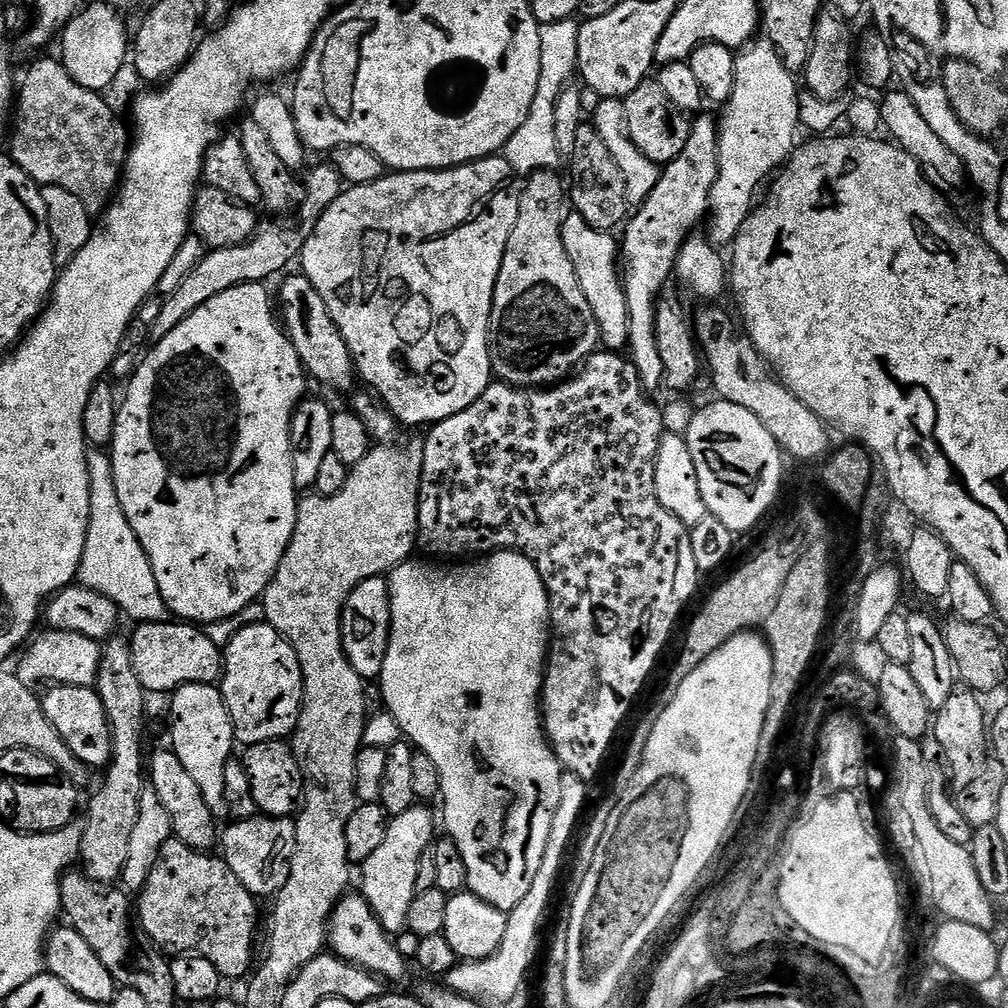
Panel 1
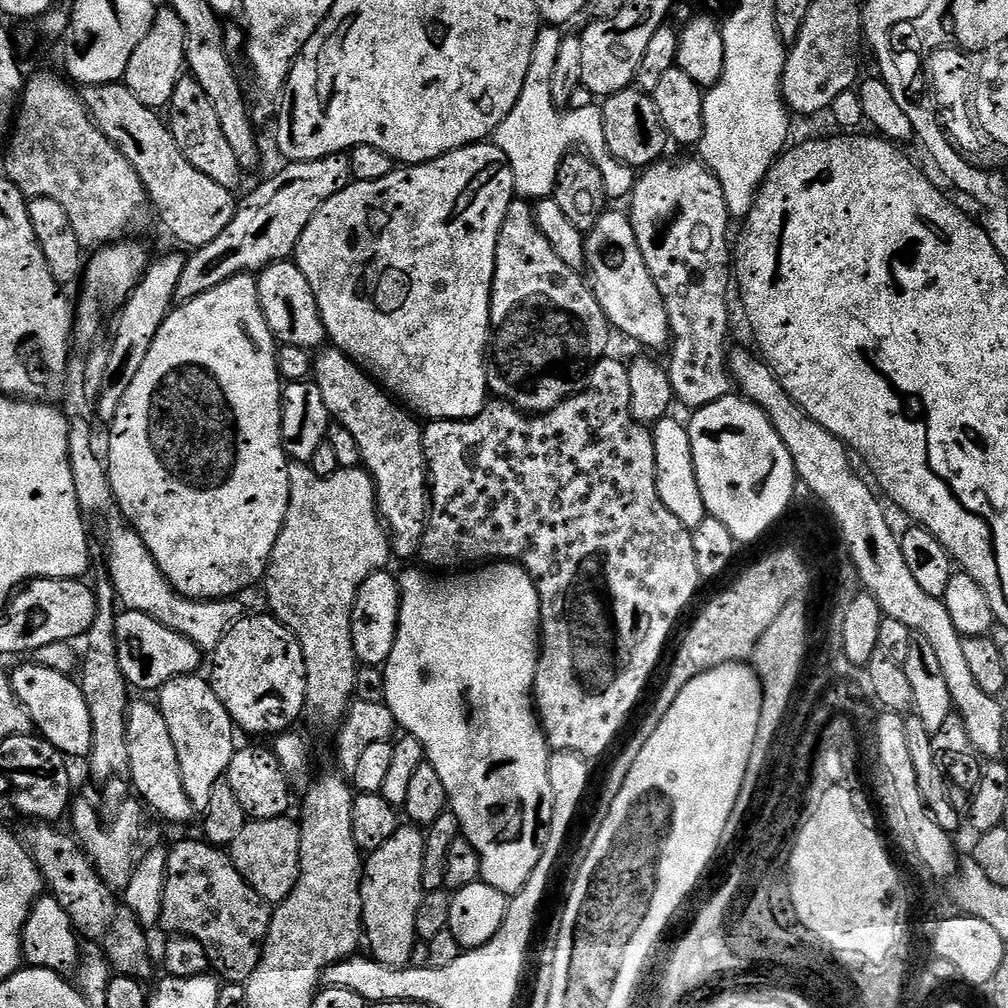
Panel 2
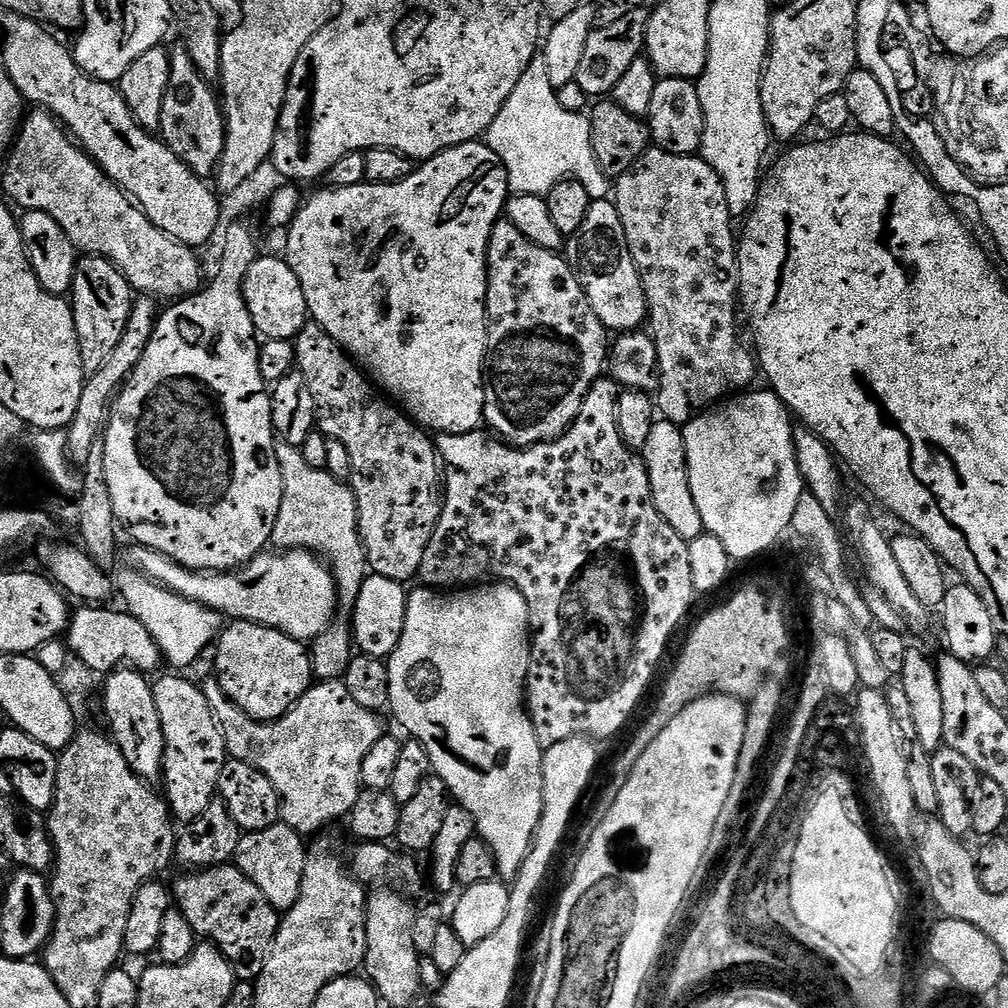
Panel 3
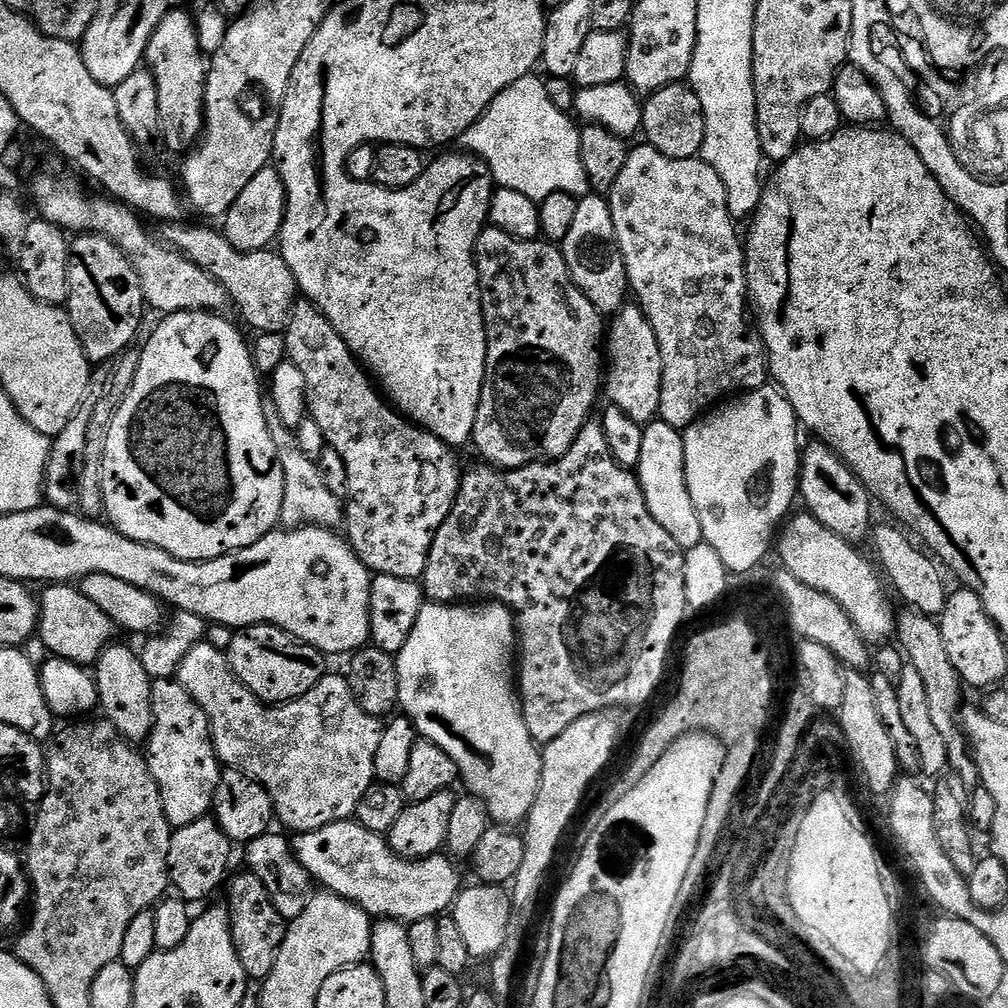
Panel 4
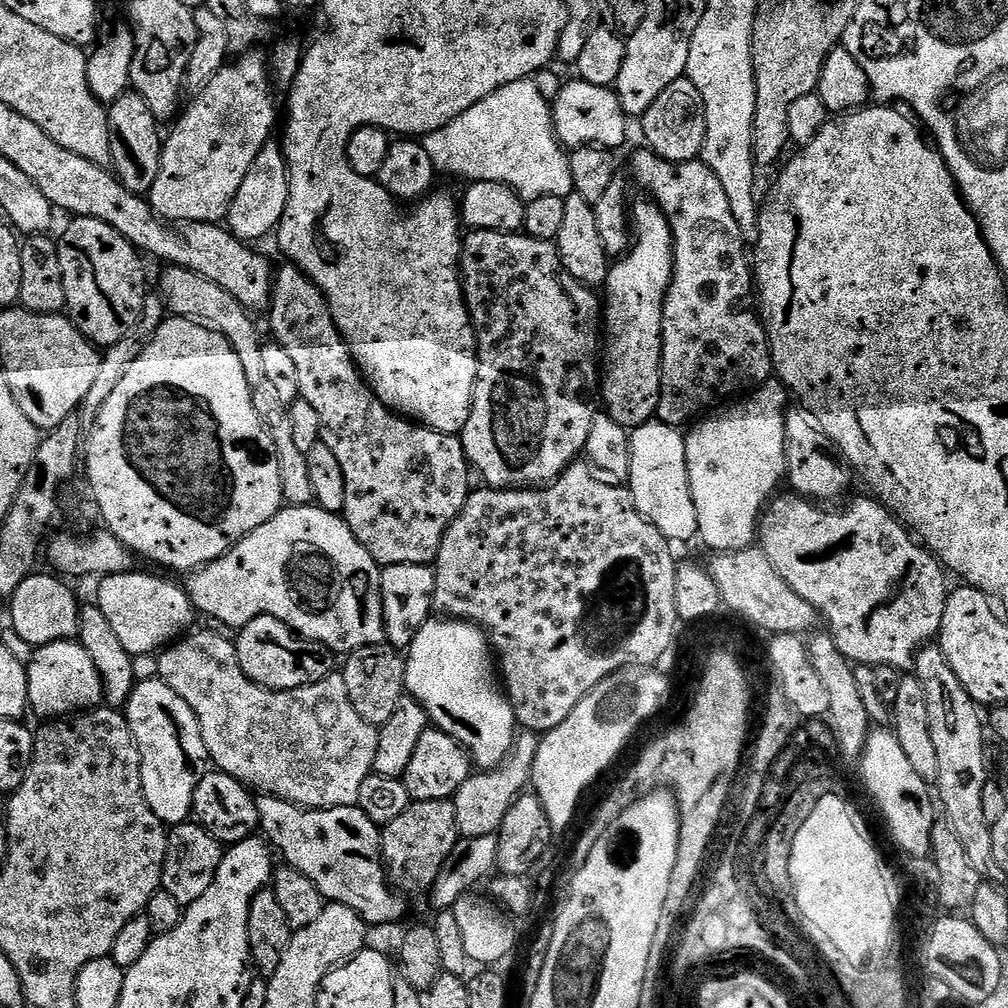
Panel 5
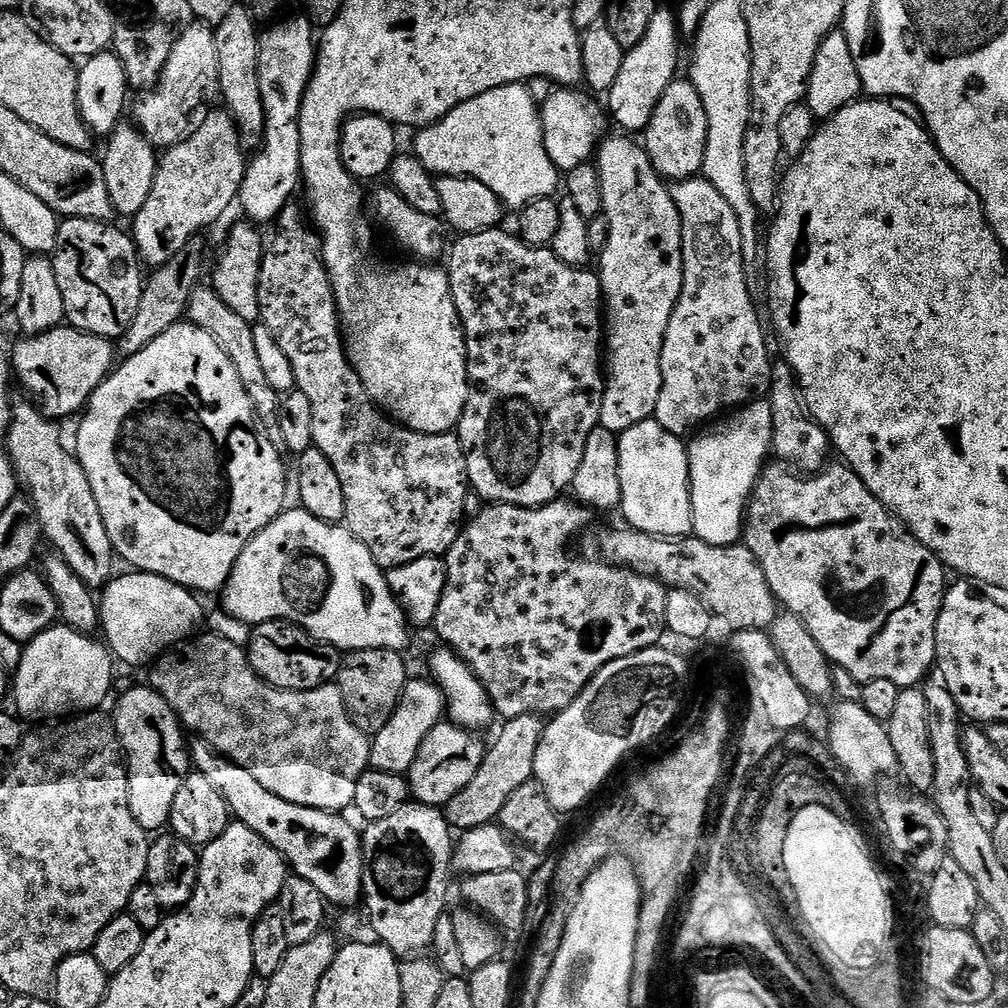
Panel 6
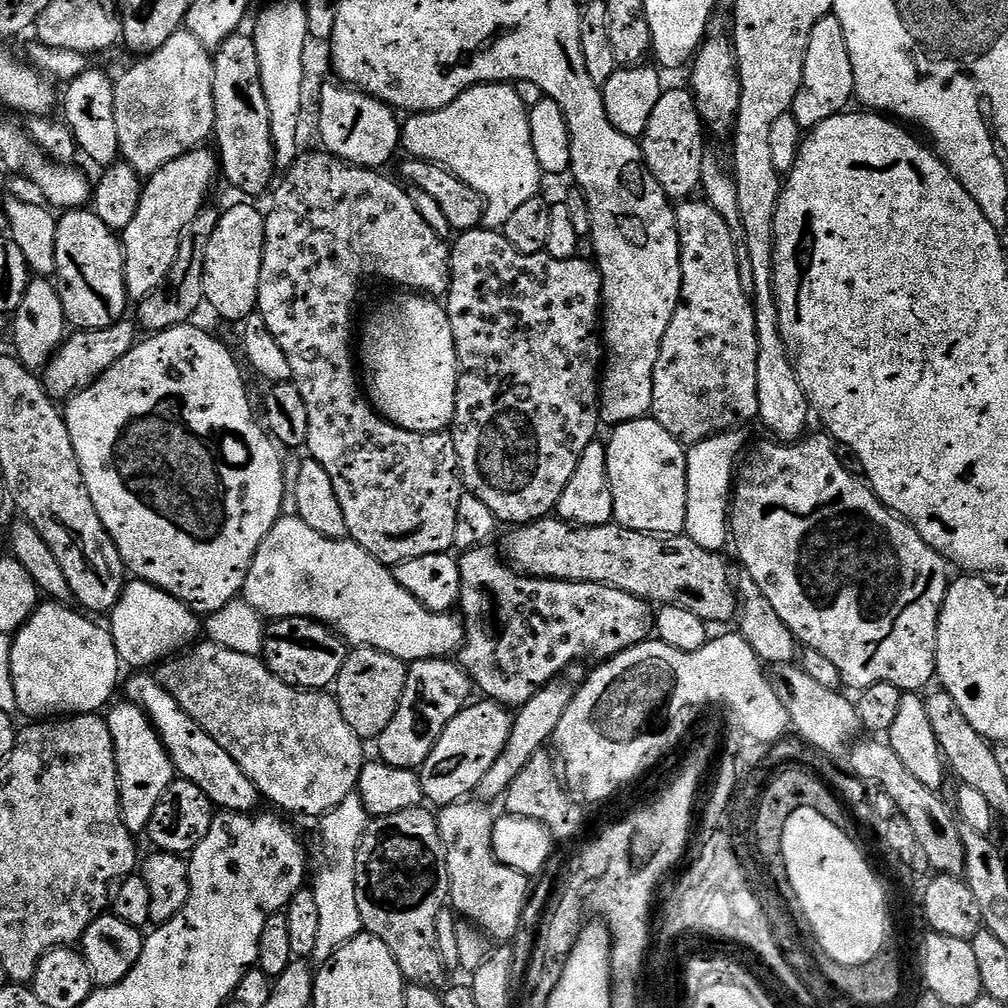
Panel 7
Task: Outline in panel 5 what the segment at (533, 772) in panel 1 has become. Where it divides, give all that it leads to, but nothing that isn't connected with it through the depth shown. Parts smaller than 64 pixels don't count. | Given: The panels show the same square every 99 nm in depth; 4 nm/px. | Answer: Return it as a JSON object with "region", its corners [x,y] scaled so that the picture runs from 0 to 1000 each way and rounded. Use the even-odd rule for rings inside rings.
{"region":[[[427,613],[419,621],[419,625],[415,625],[415,629],[411,633],[411,637],[403,644],[403,677],[401,678],[404,689],[410,694],[414,694],[423,704],[426,715],[432,721],[437,722],[442,728],[446,728],[446,732],[450,732],[463,744],[468,752],[468,757],[473,763],[483,764],[493,762],[504,751],[504,747],[508,745],[508,737],[512,735],[514,729],[514,719],[512,709],[505,696],[501,684],[498,682],[497,676],[494,674],[493,664],[490,662],[490,648],[486,642],[486,636],[479,623],[463,616],[450,615],[447,613]]]}

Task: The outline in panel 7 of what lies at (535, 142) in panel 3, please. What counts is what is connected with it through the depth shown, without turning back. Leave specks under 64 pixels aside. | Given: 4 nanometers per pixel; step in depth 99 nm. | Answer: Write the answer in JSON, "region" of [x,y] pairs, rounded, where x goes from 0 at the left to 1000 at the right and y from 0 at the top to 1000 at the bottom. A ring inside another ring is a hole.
{"region":[[[507,82],[472,83],[438,109],[406,114],[399,123],[399,143],[402,148],[405,146],[406,156],[438,165],[442,170],[449,171],[462,185],[466,185],[466,188],[474,191],[480,198],[480,222],[489,228],[496,228],[502,216],[506,216],[514,204],[526,200],[526,196],[538,190],[536,162],[526,137],[525,110]]]}

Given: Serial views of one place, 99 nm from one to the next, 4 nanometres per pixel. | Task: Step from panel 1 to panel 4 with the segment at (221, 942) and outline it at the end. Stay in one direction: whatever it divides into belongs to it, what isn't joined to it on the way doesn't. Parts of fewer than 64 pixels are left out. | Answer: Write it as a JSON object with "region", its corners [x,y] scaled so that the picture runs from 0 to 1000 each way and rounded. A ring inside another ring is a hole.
{"region":[[[239,864],[239,869],[231,868],[226,881],[226,894],[224,900],[226,910],[230,913],[230,930],[234,945],[237,946],[247,973],[260,974],[272,962],[272,950],[274,943],[280,938],[280,935],[286,926],[287,914],[276,907],[276,899],[268,891],[268,883],[260,879],[260,871],[256,871],[251,865]]]}

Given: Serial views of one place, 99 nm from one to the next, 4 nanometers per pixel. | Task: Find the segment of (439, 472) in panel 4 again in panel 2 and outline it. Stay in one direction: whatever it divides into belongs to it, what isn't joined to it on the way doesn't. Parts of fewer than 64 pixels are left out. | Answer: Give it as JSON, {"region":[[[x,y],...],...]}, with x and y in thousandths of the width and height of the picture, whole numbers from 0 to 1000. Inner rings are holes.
{"region":[[[332,343],[322,344],[313,354],[312,379],[315,387],[319,387],[319,399],[323,399],[326,414],[347,427],[351,438],[355,438],[358,461],[369,472],[373,483],[373,506],[387,533],[390,553],[394,557],[412,553],[417,546],[427,507],[427,477],[425,462],[421,458],[421,430],[414,414],[402,408],[357,362]]]}

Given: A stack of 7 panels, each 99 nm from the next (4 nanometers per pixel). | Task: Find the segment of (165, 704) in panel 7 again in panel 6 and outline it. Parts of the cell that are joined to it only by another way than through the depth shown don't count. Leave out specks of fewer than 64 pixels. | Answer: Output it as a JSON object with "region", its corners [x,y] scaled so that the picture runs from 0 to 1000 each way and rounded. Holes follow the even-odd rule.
{"region":[[[197,732],[189,735],[188,758],[215,781],[220,792],[224,792],[227,807],[237,816],[248,819],[252,827],[264,831],[264,835],[280,847],[287,862],[311,877],[326,898],[353,899],[358,896],[361,887],[361,834],[358,822],[353,822],[344,813],[344,809],[296,800],[284,796],[284,792],[276,792],[276,788],[268,788],[268,784],[259,780],[245,764],[240,764],[240,760],[217,750]]]}

